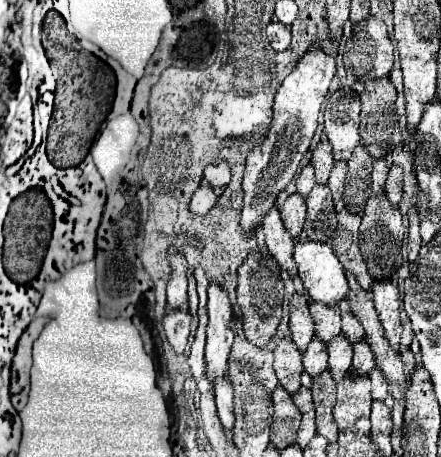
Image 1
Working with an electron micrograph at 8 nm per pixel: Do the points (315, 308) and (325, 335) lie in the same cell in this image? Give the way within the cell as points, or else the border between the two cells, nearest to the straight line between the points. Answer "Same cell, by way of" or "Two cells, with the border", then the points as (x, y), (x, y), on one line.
Same cell, by way of (327, 320)

